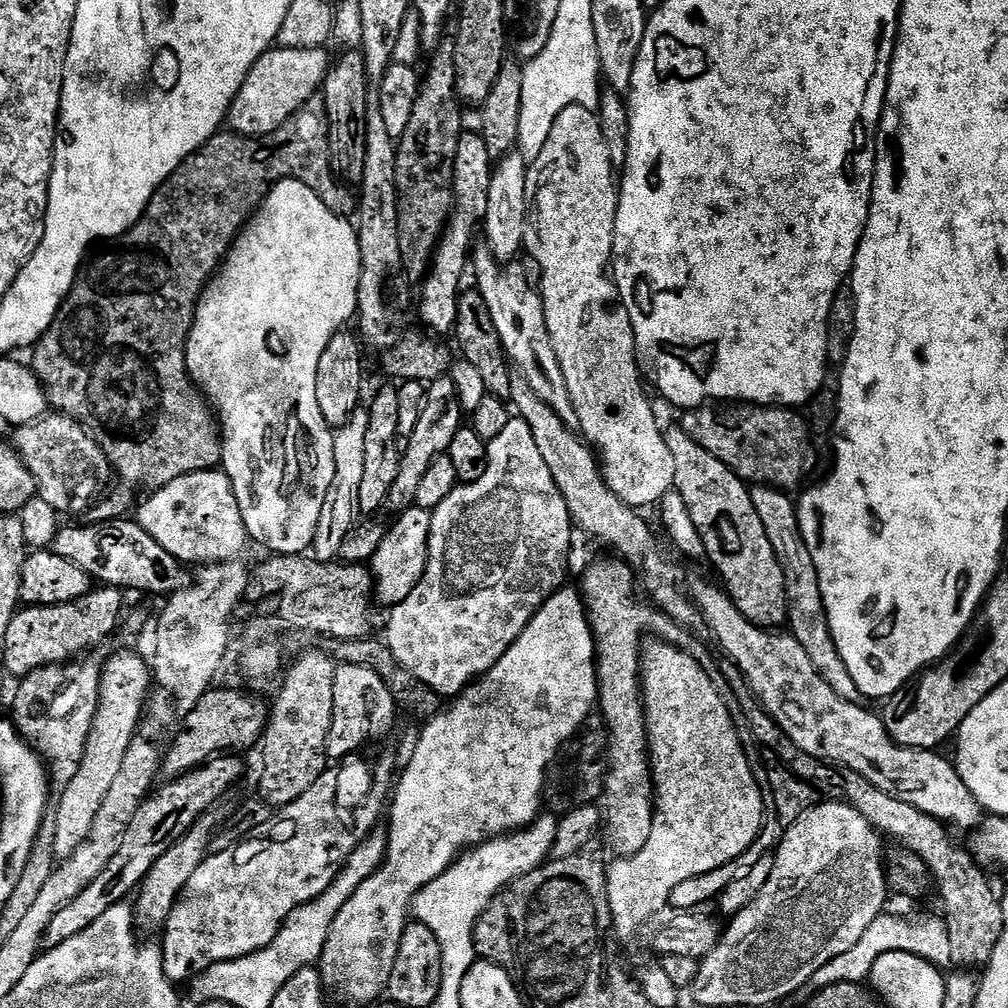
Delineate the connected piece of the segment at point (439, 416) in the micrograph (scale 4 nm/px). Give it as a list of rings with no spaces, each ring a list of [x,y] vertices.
[[[451,375],[439,376],[437,380],[427,381],[424,397],[420,403],[419,416],[414,430],[406,438],[400,455],[398,475],[394,478],[390,494],[385,503],[392,506],[396,512],[401,512],[411,507],[415,501],[418,483],[429,469],[429,464],[434,458],[445,455],[454,440],[454,434],[462,426],[463,409],[460,406],[459,392],[456,391],[456,382]]]

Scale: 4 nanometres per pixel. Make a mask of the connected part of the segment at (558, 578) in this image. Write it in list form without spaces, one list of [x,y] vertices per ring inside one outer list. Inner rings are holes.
[[[509,419],[505,429],[492,440],[487,441],[487,445],[488,465],[482,478],[478,478],[473,484],[460,484],[432,512],[432,525],[428,531],[428,561],[422,578],[401,604],[391,605],[389,612],[392,613],[388,616],[388,629],[382,633],[389,650],[394,654],[394,658],[398,658],[400,665],[432,688],[441,698],[459,697],[472,681],[480,679],[500,661],[502,654],[506,654],[508,647],[518,639],[525,626],[532,621],[536,610],[544,605],[548,597],[560,591],[565,583],[564,571],[568,568],[568,551],[572,548],[572,532],[574,533],[572,519],[554,478],[550,478],[550,469],[546,467],[546,462],[542,462],[542,453],[534,443],[534,434],[527,420]]]

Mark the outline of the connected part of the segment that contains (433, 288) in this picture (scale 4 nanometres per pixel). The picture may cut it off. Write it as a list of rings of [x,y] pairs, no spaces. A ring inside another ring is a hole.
[[[480,134],[461,135],[456,157],[452,159],[452,211],[444,226],[444,232],[440,235],[440,242],[431,255],[430,267],[423,277],[424,285],[420,288],[420,320],[429,328],[429,333],[448,334],[455,326],[459,304],[457,297],[462,288],[460,279],[464,276],[464,267],[467,264],[469,267],[469,256],[474,248],[472,239],[478,236],[478,229],[486,214],[486,198],[492,181],[493,166],[493,158],[487,152],[486,143]]]

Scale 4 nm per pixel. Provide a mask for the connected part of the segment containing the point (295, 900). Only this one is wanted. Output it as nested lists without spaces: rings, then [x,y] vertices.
[[[348,758],[348,768],[340,772],[340,792],[336,792],[332,800],[328,800],[328,792],[324,792],[324,796],[320,796],[320,792],[316,792],[316,796],[302,794],[304,800],[298,798],[300,804],[288,812],[292,820],[280,824],[272,836],[260,836],[260,840],[243,839],[224,853],[209,854],[202,866],[194,870],[190,882],[186,882],[179,902],[162,929],[166,978],[173,982],[184,979],[191,982],[202,976],[212,964],[249,956],[274,942],[286,918],[306,902],[317,900],[343,870],[350,854],[354,854],[357,846],[379,825],[376,823],[380,820],[380,811],[383,808],[385,811],[393,784],[394,780],[388,776],[388,764],[380,764],[380,772],[376,772],[376,788],[372,788],[372,784],[364,780],[360,758]]]

